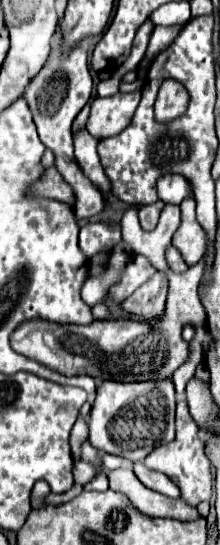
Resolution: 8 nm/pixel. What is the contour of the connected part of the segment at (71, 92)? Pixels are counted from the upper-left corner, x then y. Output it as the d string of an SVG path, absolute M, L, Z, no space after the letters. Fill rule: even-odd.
M58 26L56 34L56 46L52 48L48 56L48 64L32 78L28 88L24 90L24 100L28 100L28 108L34 114L34 122L38 126L40 140L44 142L46 148L54 152L54 166L58 172L64 176L64 180L70 184L74 192L74 216L78 220L86 220L104 208L104 198L102 194L92 186L92 182L80 172L78 164L74 162L74 148L72 148L72 122L78 116L78 112L84 108L84 104L92 96L92 76L88 68L88 52L76 44L70 50L64 50L62 46L62 32Z

